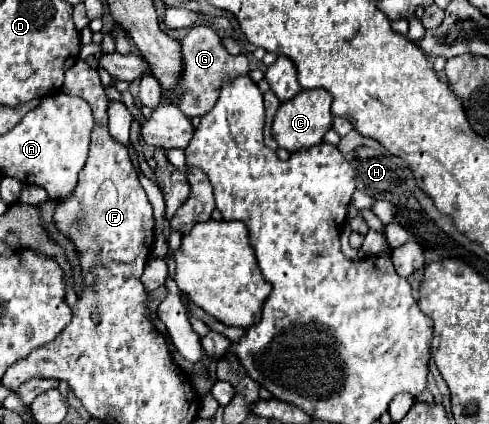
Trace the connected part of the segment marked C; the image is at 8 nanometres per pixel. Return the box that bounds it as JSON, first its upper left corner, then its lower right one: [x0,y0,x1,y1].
[272,89,332,153]

